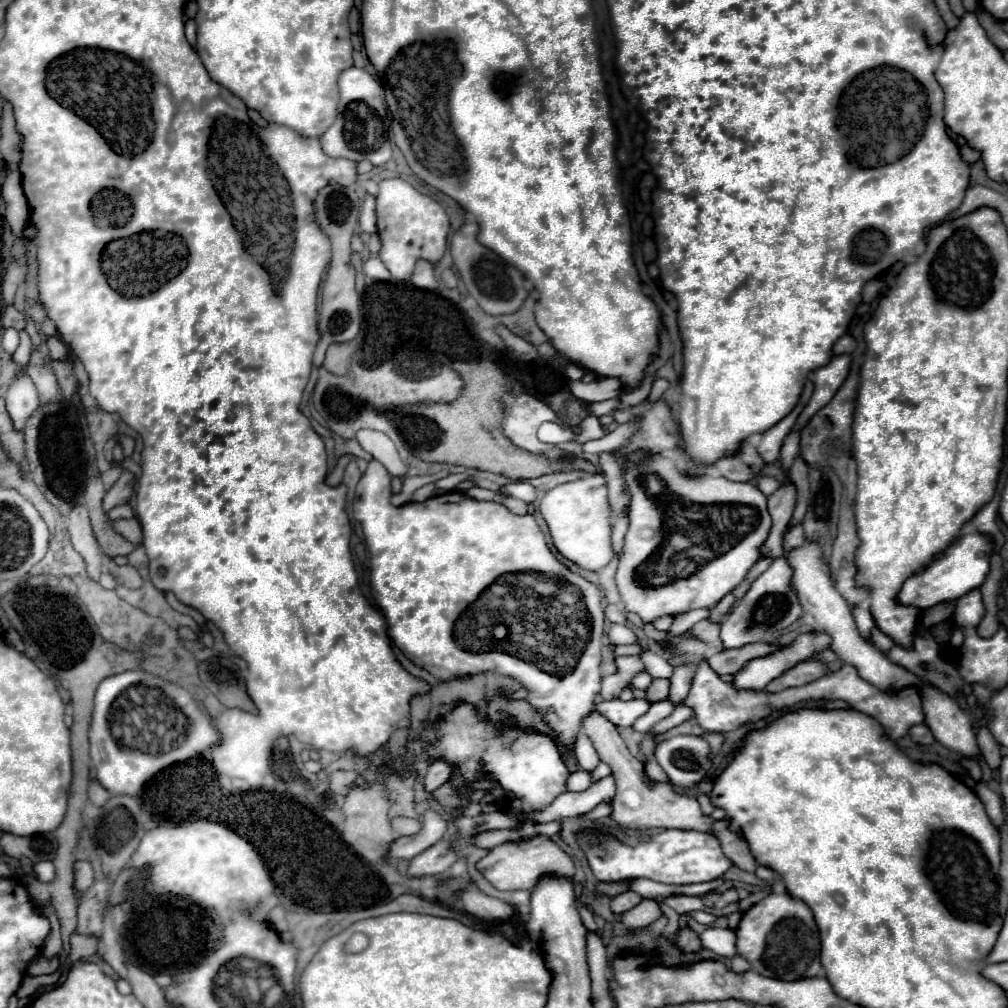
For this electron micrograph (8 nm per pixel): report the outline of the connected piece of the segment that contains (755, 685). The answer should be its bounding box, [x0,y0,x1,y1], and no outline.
[732,631,828,691]

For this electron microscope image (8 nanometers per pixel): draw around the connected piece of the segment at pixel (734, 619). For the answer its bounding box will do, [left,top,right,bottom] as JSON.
[720,557,802,649]

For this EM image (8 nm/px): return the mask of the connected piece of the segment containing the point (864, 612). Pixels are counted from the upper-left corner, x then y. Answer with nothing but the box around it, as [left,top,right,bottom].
[852,607,876,639]

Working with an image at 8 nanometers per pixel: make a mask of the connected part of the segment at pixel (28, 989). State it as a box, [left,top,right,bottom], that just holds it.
[16,975,46,997]

